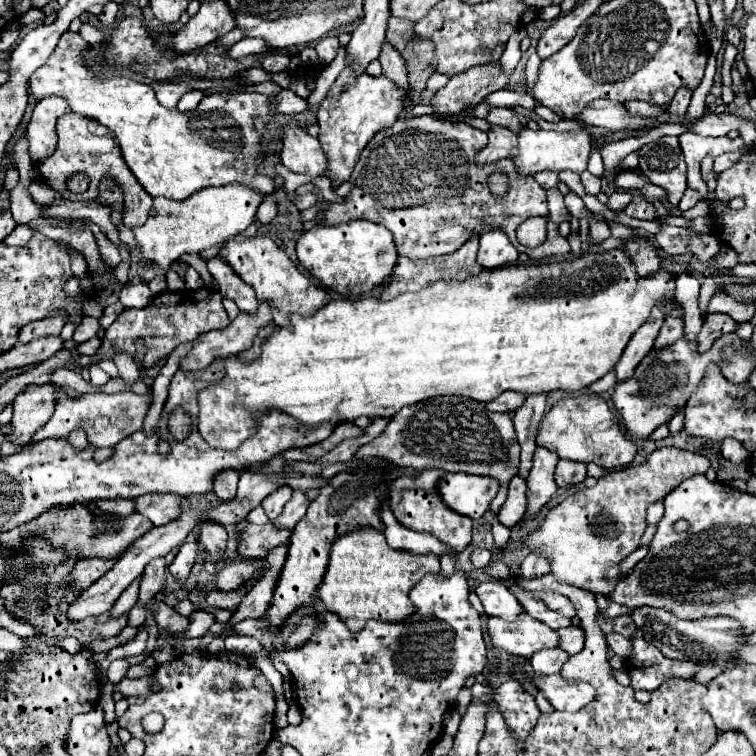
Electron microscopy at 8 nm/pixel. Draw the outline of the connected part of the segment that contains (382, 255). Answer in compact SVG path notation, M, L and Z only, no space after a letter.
M349 221L341 225L313 225L297 241L299 263L325 287L341 295L361 295L383 285L397 261L393 235L373 221Z

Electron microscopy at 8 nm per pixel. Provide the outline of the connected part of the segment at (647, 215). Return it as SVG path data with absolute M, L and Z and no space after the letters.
M639 193L633 195L633 203L629 203L625 213L637 219L655 219L655 207L649 201L645 201L645 197Z

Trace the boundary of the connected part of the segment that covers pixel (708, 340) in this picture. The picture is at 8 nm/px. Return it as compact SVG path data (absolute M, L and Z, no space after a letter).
M711 315L711 317L707 317L705 323L703 323L703 329L701 329L699 337L697 337L697 351L699 353L709 351L709 347L721 335L735 333L735 329L737 329L737 323L731 317L723 317L723 315Z

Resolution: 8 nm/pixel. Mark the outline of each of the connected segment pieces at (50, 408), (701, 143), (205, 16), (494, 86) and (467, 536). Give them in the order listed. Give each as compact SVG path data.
M55 385L27 387L13 403L13 421L7 441L13 445L27 445L37 429L41 429L55 411Z
M689 131L679 135L679 145L683 149L683 155L687 161L687 187L699 191L703 197L707 197L708 188L701 177L701 169L699 169L701 159L707 155L717 157L745 147L740 136L737 139L729 139L727 135L715 138L701 137L701 135L689 133Z
M227 1L201 3L199 13L193 15L183 29L175 31L175 37L169 35L167 41L177 53L191 53L217 41L233 27L237 27L237 23Z
M497 61L497 63L485 63L485 65L481 65L481 67L471 67L469 71L461 73L461 75L453 75L453 77L449 79L449 83L435 93L435 97L431 99L431 105L437 109L435 115L441 117L441 119L445 119L445 117L451 115L451 113L471 115L471 111L467 111L469 105L481 103L489 93L499 91L499 89L505 89L507 85L509 85L509 75L503 73L499 61Z
M439 469L423 471L419 477L401 475L399 479L395 479L389 485L389 507L391 507L393 515L397 517L397 521L401 525L405 525L407 529L421 531L421 533L431 533L433 537L437 537L443 543L447 543L449 547L453 547L453 551L461 553L471 543L473 521L465 515L449 511L449 507L441 501L439 493L437 493L437 481L441 479L441 475L443 473Z

